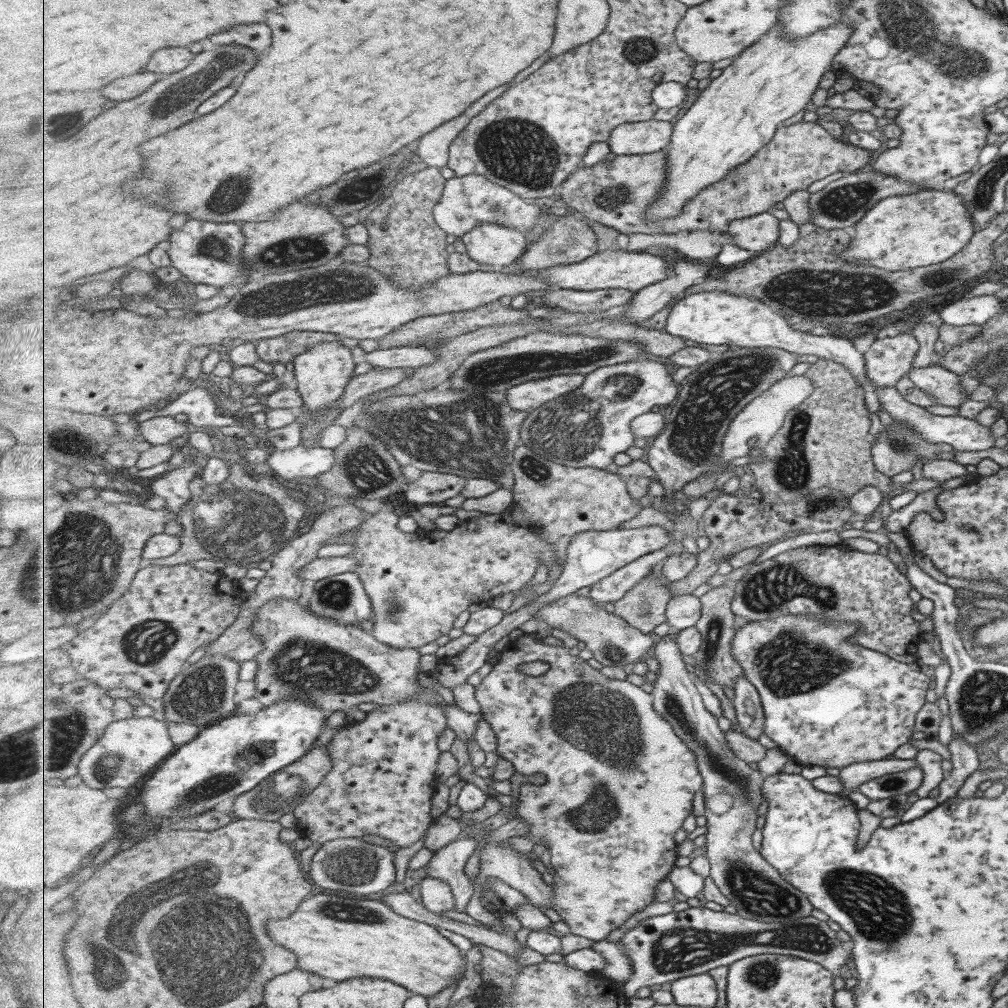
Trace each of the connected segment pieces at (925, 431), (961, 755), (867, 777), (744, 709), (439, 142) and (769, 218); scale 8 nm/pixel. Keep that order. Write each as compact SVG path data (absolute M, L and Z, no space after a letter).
M876 386L876 392L881 406L885 408L886 412L888 412L894 420L911 426L914 432L917 432L932 444L938 444L939 442L950 444L950 446L953 446L954 449L960 452L978 452L988 450L994 446L996 438L994 438L989 427L980 425L980 423L974 421L974 419L968 419L958 415L938 416L937 414L932 414L923 406L916 406L908 402L898 390L896 390L895 386L887 386L887 388L884 389Z
M959 734L953 736L948 750L951 754L952 770L950 775L939 783L938 797L939 802L947 802L957 796L960 787L966 782L966 779L978 770L979 758L978 750L968 744Z
M884 758L850 764L845 766L845 768L840 769L840 774L838 774L838 777L843 784L841 793L844 796L849 796L852 792L858 791L859 786L865 782L880 778L885 774L897 773L912 768L921 768L915 759L904 760Z
M741 676L735 686L735 706L742 723L742 732L758 739L766 734L767 716L759 688L747 677Z
M504 85L492 90L488 96L478 100L465 114L424 136L420 141L418 152L422 160L438 169L449 166L452 146L460 137L461 132L470 126L474 118L484 113L498 98L504 96L510 88L513 87Z
M769 212L744 218L732 222L729 232L736 245L764 253L780 240L780 218Z

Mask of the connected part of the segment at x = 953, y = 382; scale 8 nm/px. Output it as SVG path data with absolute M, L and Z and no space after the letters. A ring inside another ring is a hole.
M942 366L913 367L908 375L920 390L933 396L937 404L959 408L965 402L960 376Z

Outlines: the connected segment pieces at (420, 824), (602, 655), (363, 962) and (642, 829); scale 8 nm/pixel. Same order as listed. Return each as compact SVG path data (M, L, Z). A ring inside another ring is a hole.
M425 688L422 694L418 694L412 702L404 702L404 704L394 704L394 706L381 706L376 708L373 712L370 712L368 716L360 722L355 722L350 727L346 727L335 734L334 740L329 742L329 754L333 758L334 766L333 771L325 776L323 783L318 786L316 790L313 790L310 795L304 799L300 805L296 807L295 814L304 828L304 832L308 834L308 839L313 843L326 844L334 840L342 840L342 838L363 838L363 836L370 836L370 834L377 834L382 836L396 845L396 848L410 848L413 844L416 844L419 840L426 839L426 834L429 833L432 822L436 821L432 816L432 800L434 800L434 788L436 786L436 770L441 764L441 756L443 750L439 745L439 738L450 727L449 716L446 713L446 708L442 706L442 696L439 694L439 690L436 688Z
M570 594L550 604L548 608L542 608L537 618L544 621L543 625L549 625L552 629L561 629L586 643L587 649L591 650L593 656L604 666L630 669L636 662L644 661L657 645L656 639L631 626L623 616L608 612L594 598L580 594Z
M322 893L310 895L291 917L270 922L269 933L278 944L298 955L300 969L320 974L332 983L371 976L406 986L413 995L430 997L464 978L462 973L466 970L465 952L442 932L438 932L438 928L400 914L384 900L345 898Z
M528 634L511 642L508 648L501 653L500 663L493 667L492 672L486 676L477 687L477 698L483 707L483 718L492 726L498 740L498 752L500 756L510 760L515 770L526 776L534 774L545 774L547 781L544 784L532 784L526 782L521 786L519 798L518 816L531 825L531 832L545 843L552 854L552 864L555 867L556 875L554 888L557 894L554 910L562 920L570 926L573 934L591 938L593 941L603 941L608 934L612 934L616 928L624 926L638 910L644 910L652 902L657 900L657 886L670 884L670 872L678 862L678 842L676 832L684 826L686 818L694 814L694 800L696 794L705 786L705 775L697 759L697 754L685 743L680 734L673 727L669 719L658 713L655 707L653 694L648 694L644 688L636 686L629 681L611 679L600 669L590 667L588 661L572 654L564 643L558 646L546 645L544 639L537 634ZM542 660L550 663L550 670L540 676L531 676L518 669L520 664Z

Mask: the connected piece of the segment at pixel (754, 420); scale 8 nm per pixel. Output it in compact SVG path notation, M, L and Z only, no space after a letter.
M788 376L779 380L770 390L767 390L762 396L755 398L735 419L733 425L725 438L725 459L727 466L731 464L734 458L740 456L751 456L750 452L754 448L763 449L778 434L778 431L785 425L788 413L794 408L798 408L800 403L813 391L813 384L809 378L805 376Z

